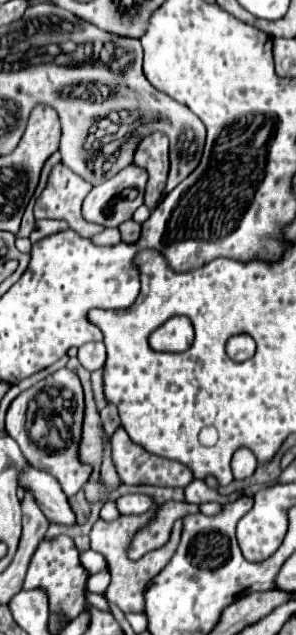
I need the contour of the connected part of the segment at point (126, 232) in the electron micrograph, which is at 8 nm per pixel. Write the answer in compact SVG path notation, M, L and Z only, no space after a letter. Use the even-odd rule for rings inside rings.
M133 219L125 221L125 225L119 225L119 231L121 231L121 237L125 243L137 243L141 237L141 225L135 223Z

